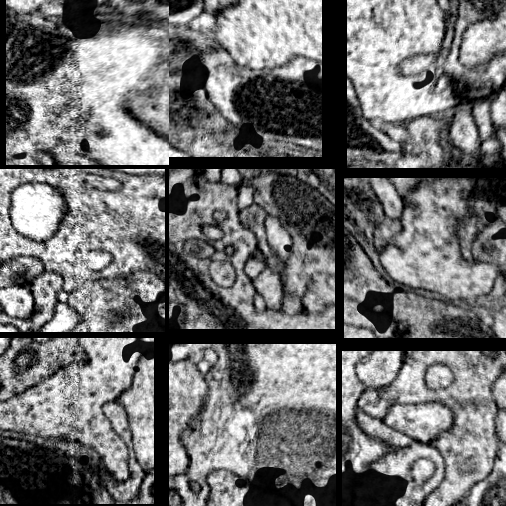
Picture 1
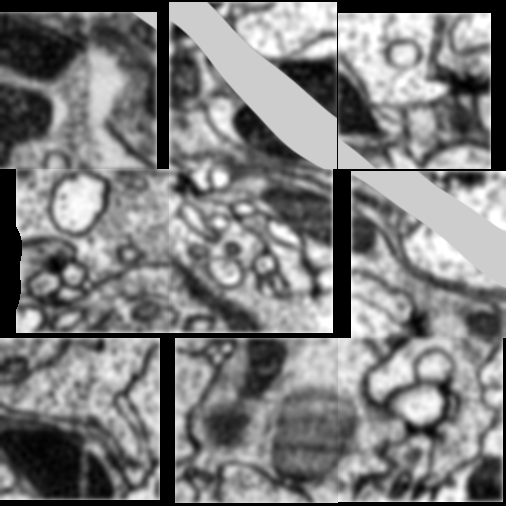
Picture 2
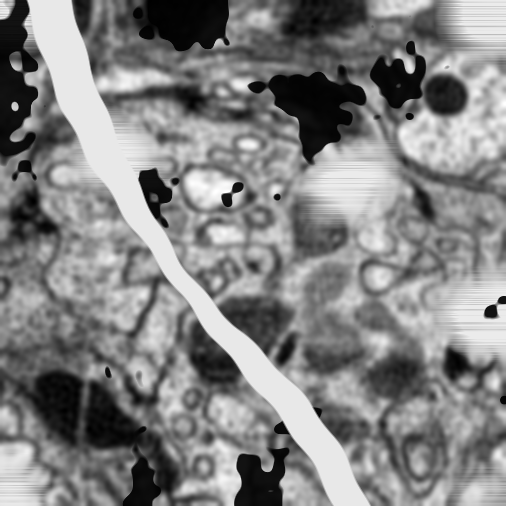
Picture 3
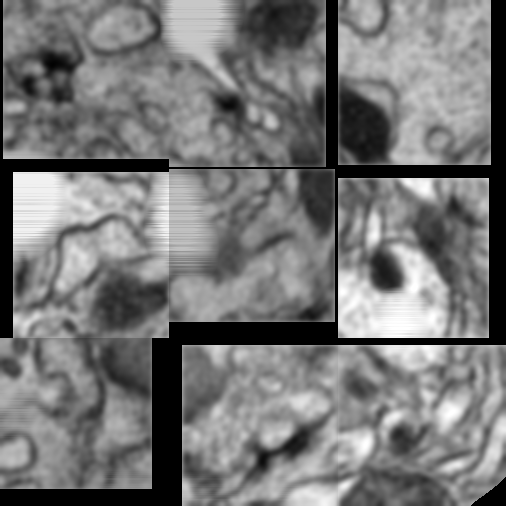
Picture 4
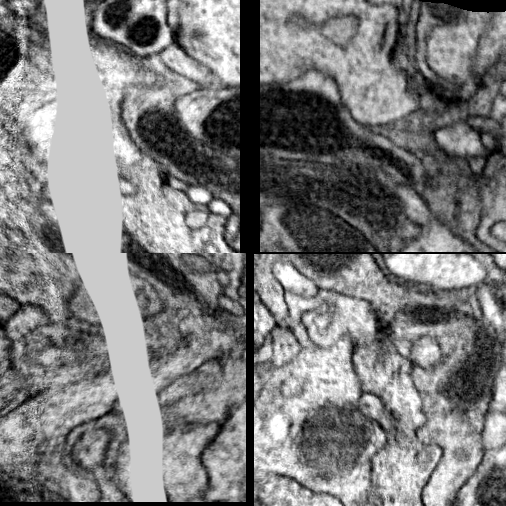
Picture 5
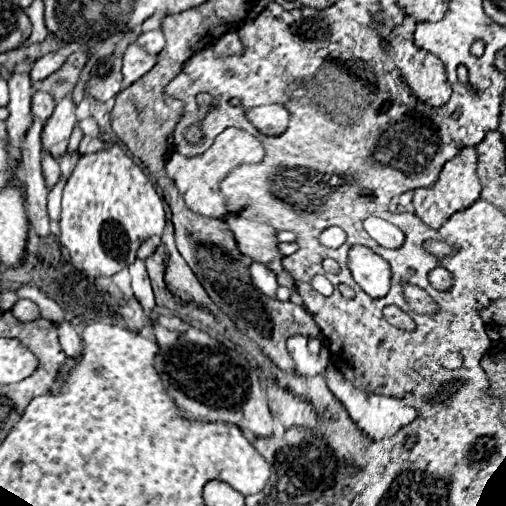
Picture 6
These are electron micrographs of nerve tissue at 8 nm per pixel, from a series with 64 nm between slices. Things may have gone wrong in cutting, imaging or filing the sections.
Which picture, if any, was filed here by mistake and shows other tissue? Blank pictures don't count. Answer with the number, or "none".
none

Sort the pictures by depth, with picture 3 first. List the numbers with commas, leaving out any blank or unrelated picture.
3, 6, 4, 2, 1, 5

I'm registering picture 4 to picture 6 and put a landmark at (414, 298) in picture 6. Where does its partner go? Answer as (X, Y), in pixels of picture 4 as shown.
(139, 139)

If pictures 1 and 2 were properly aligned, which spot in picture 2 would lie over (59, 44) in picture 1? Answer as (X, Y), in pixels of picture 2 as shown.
(74, 46)

